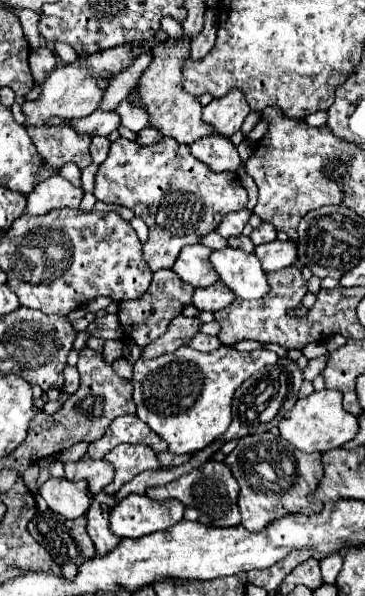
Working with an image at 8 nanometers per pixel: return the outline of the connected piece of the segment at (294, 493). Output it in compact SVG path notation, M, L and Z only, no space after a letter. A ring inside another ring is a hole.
M272 433L262 435L246 435L240 439L230 455L226 455L224 463L232 469L240 485L238 507L242 513L242 525L248 531L260 531L270 521L286 515L286 513L312 513L312 503L308 495L316 489L322 479L322 463L320 453L304 453L294 445L282 441ZM272 455L280 455L280 461ZM284 459L292 463L292 471L284 469Z

